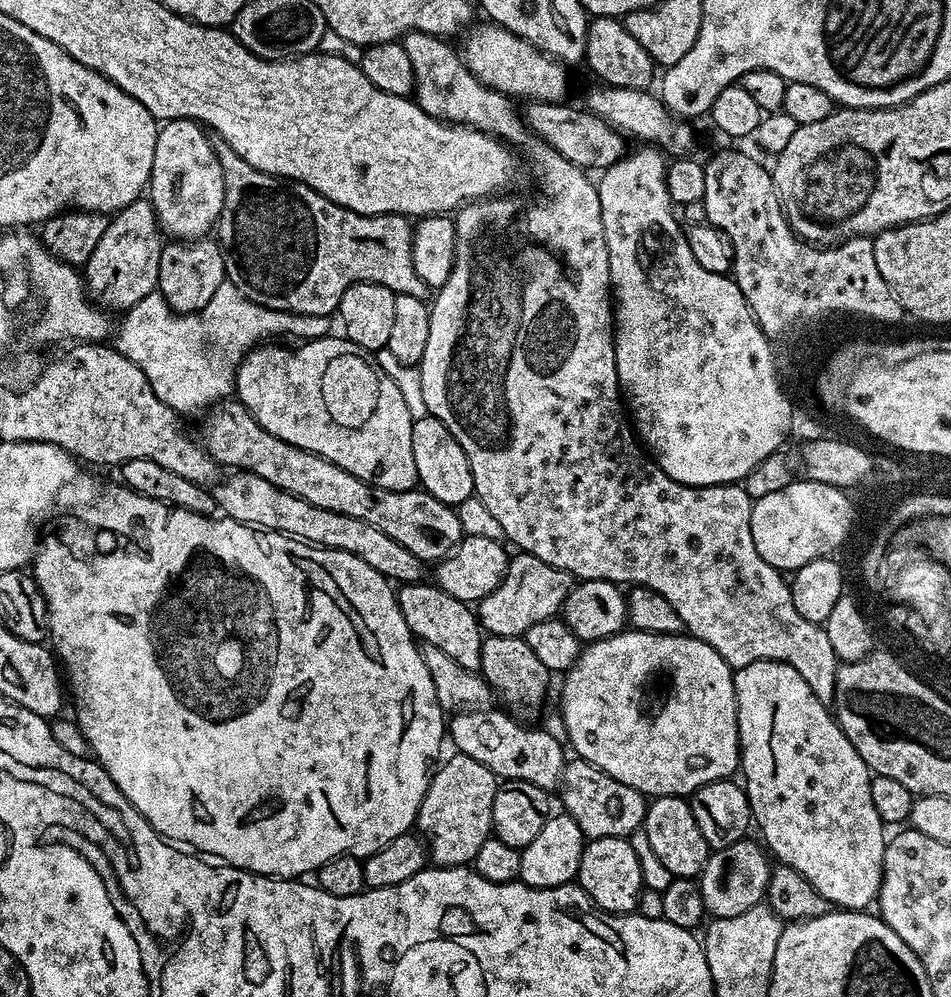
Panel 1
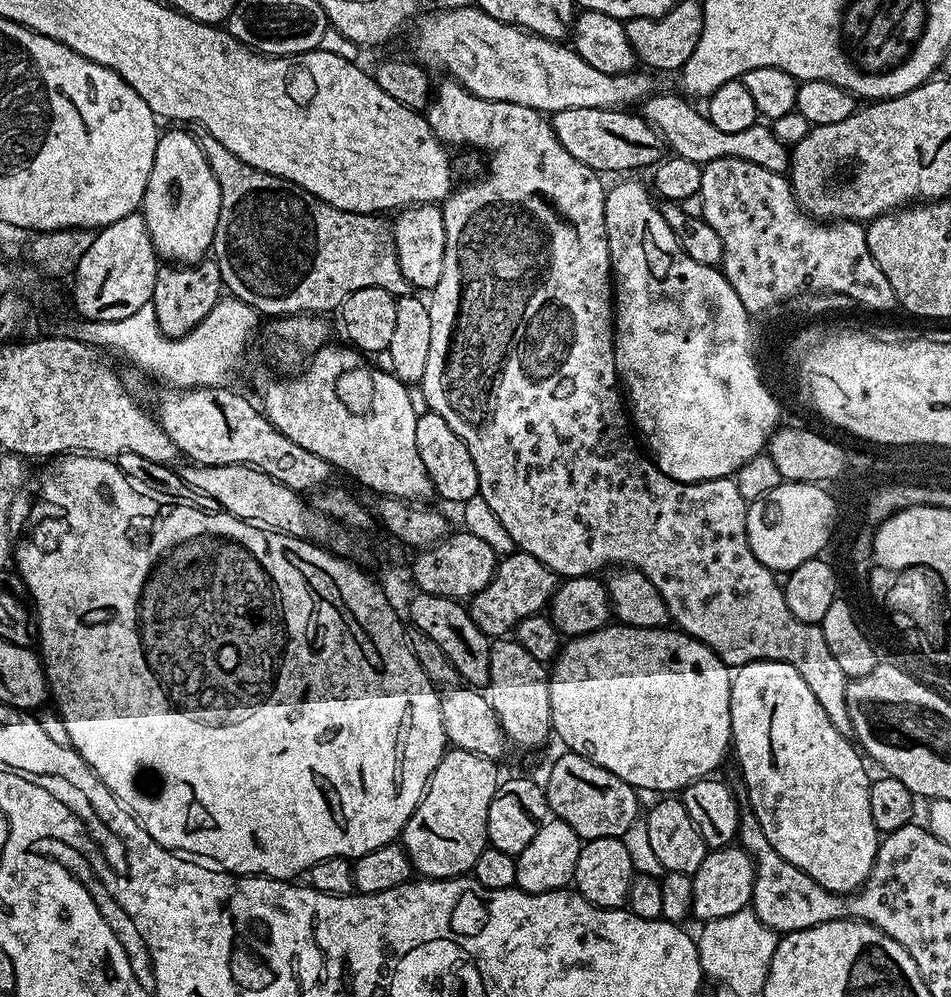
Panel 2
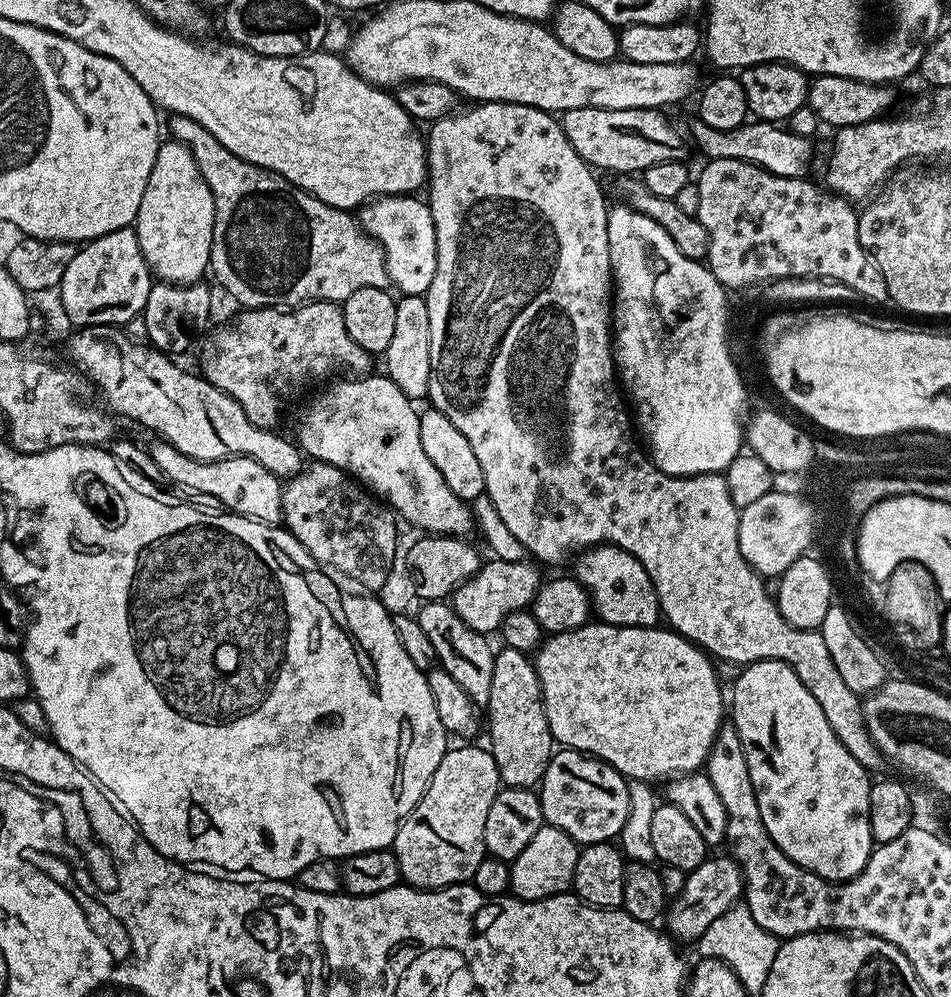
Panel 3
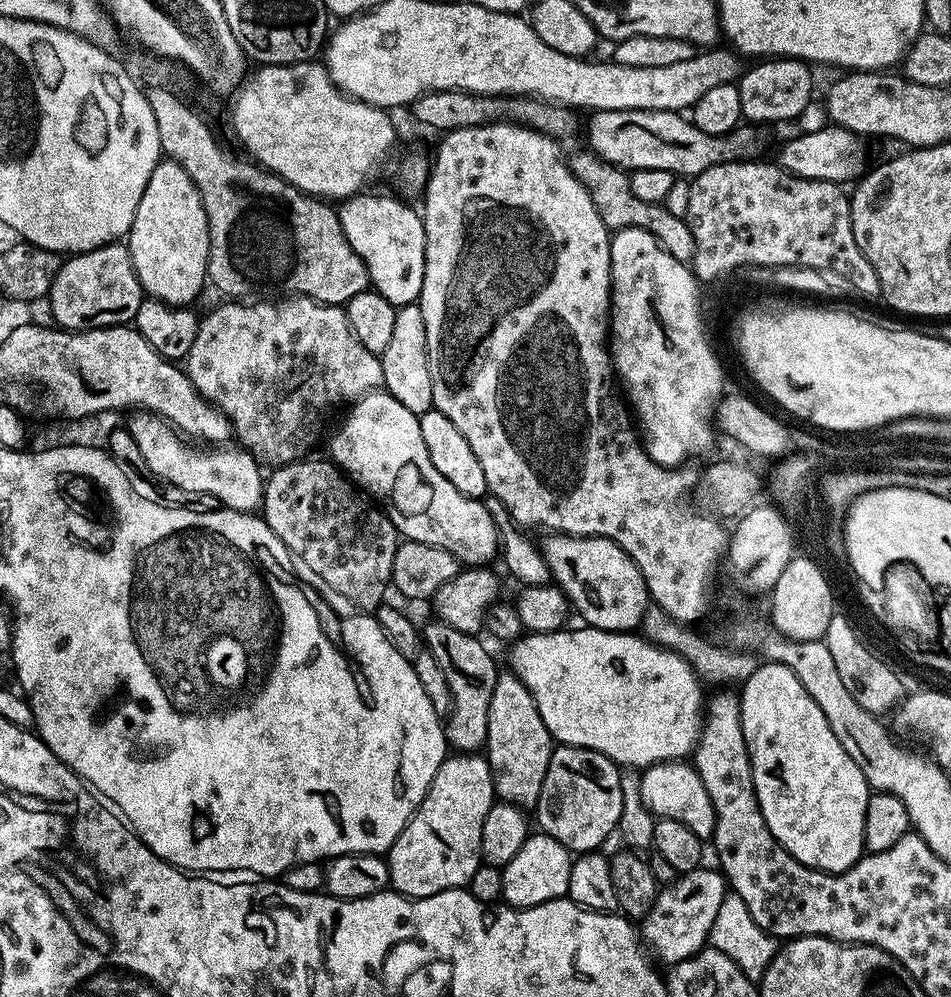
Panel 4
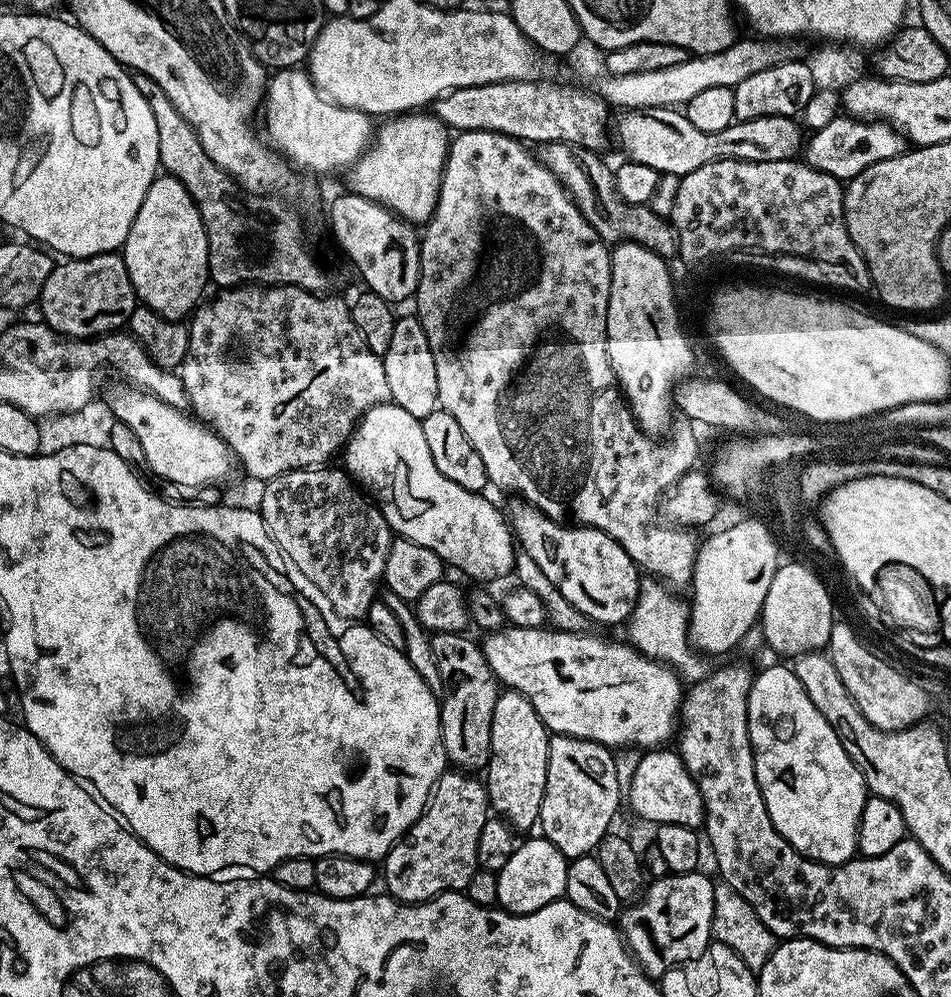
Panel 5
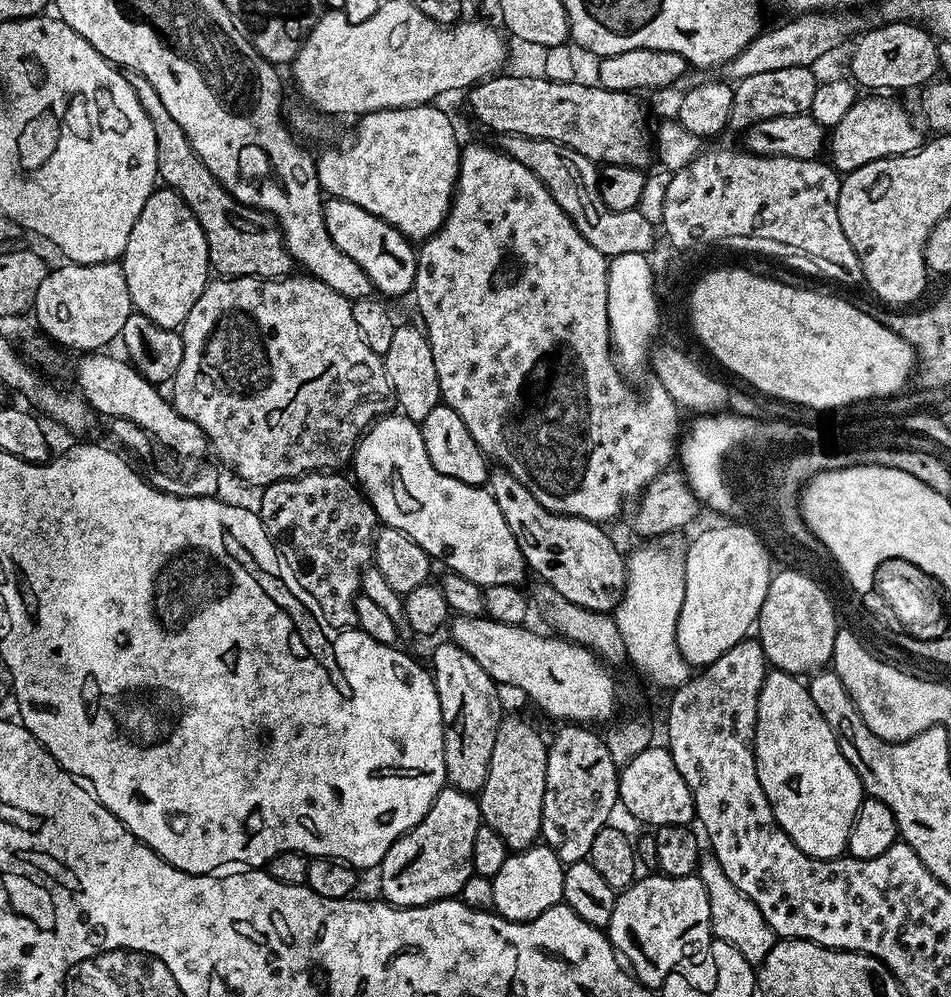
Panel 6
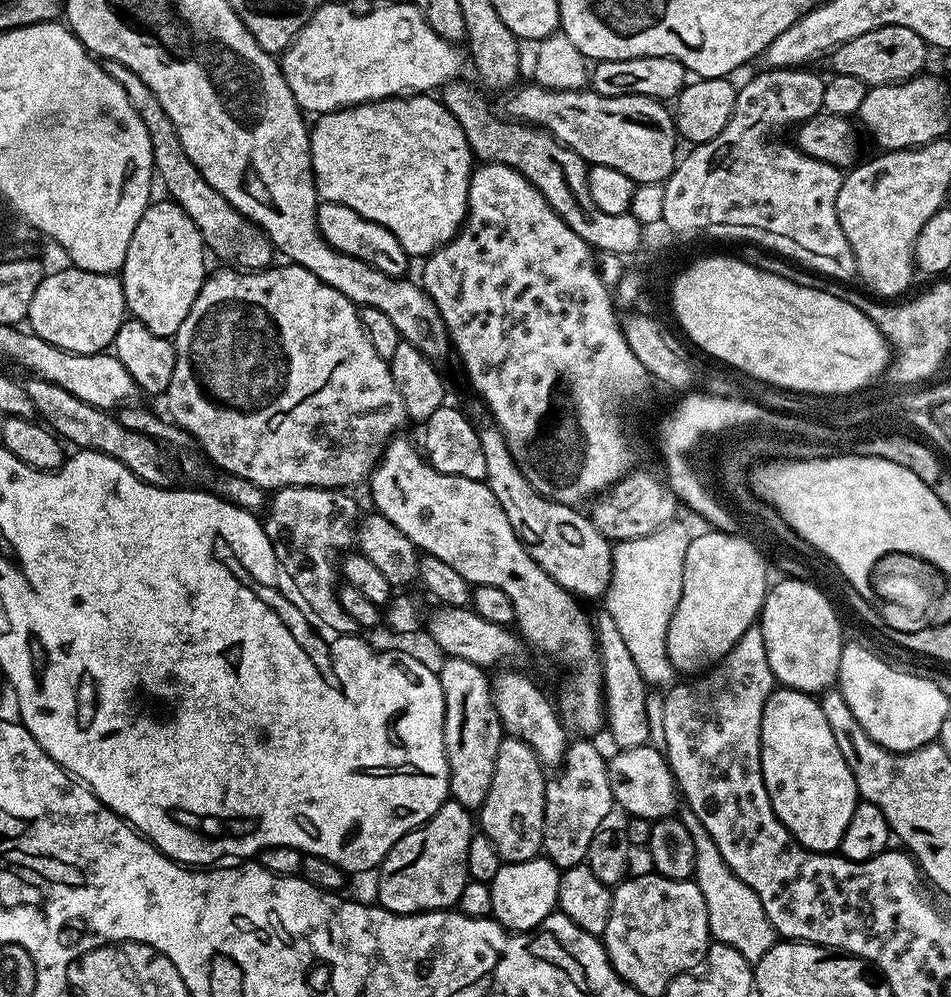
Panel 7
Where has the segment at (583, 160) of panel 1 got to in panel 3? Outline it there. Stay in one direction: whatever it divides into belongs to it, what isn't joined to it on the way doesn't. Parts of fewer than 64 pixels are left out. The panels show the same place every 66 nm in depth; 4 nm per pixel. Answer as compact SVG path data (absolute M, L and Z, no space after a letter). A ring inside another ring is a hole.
M575 108L574 110L570 110L569 112L563 113L562 123L564 125L564 133L566 134L566 138L570 138L570 146L574 146L574 150L578 150L578 154L580 155L580 157L584 159L584 161L587 164L592 165L593 169L601 170L600 168L609 168L609 170L612 172L620 172L616 174L640 174L640 173L643 173L645 168L649 168L650 166L658 166L658 162L674 162L675 160L684 160L685 157L687 157L686 154L688 152L689 145L686 143L686 140L685 140L686 145L684 145L684 140L682 137L680 137L679 130L676 129L675 126L672 125L671 122L668 121L667 118L664 116L667 116L667 115L665 115L663 111L660 111L654 108L631 108L630 110L606 110L605 108Z

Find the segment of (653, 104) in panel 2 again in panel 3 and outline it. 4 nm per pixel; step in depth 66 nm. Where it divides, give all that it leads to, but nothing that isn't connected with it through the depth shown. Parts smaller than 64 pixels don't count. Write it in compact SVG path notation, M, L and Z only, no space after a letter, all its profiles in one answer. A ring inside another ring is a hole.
M756 120L745 122L734 130L714 130L714 126L693 123L691 143L700 147L700 152L708 160L741 160L758 166L782 178L800 178L805 175L808 163L812 160L813 141L807 136L789 132L787 127L776 122Z

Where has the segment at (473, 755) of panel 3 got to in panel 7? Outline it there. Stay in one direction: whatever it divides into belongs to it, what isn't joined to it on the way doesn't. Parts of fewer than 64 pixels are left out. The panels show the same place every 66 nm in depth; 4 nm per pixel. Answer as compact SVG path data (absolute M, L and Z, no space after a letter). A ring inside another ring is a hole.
M451 798L445 800L444 805L425 824L421 824L413 832L407 832L386 854L386 858L379 866L380 881L376 884L376 896L380 899L377 900L379 907L403 916L415 912L443 912L455 909L458 898L470 879L466 854L470 850L470 838L473 834L473 813L463 808L457 800Z

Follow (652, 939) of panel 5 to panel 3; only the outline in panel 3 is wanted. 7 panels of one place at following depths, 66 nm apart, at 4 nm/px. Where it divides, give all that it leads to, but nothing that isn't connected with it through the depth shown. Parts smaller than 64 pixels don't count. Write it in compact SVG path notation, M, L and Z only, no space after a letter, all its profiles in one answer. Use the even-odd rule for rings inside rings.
M727 854L715 856L703 860L694 871L687 873L681 892L667 905L666 928L677 941L699 941L706 926L710 926L718 914L726 914L726 910L733 908L743 897L744 875L741 874L740 867Z

